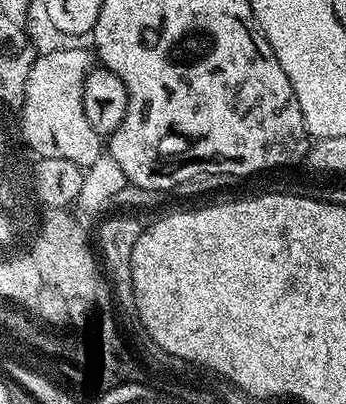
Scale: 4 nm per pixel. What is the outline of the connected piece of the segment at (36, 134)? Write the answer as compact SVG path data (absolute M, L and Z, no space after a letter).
M70 46L67 50L50 50L47 54L39 53L28 72L28 84L24 92L24 100L20 107L22 113L22 138L41 158L59 158L71 161L72 164L96 164L96 160L104 153L104 138L88 124L88 116L84 116L84 80L95 69L96 58L89 49L81 50L78 46Z

